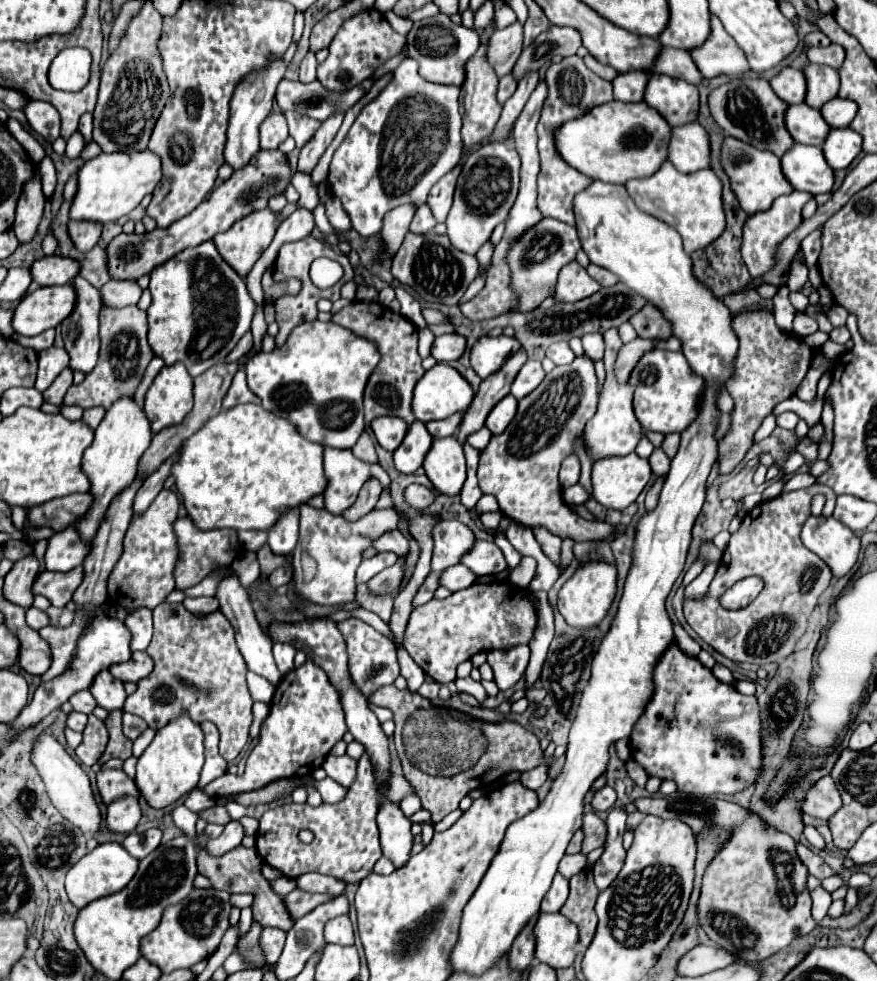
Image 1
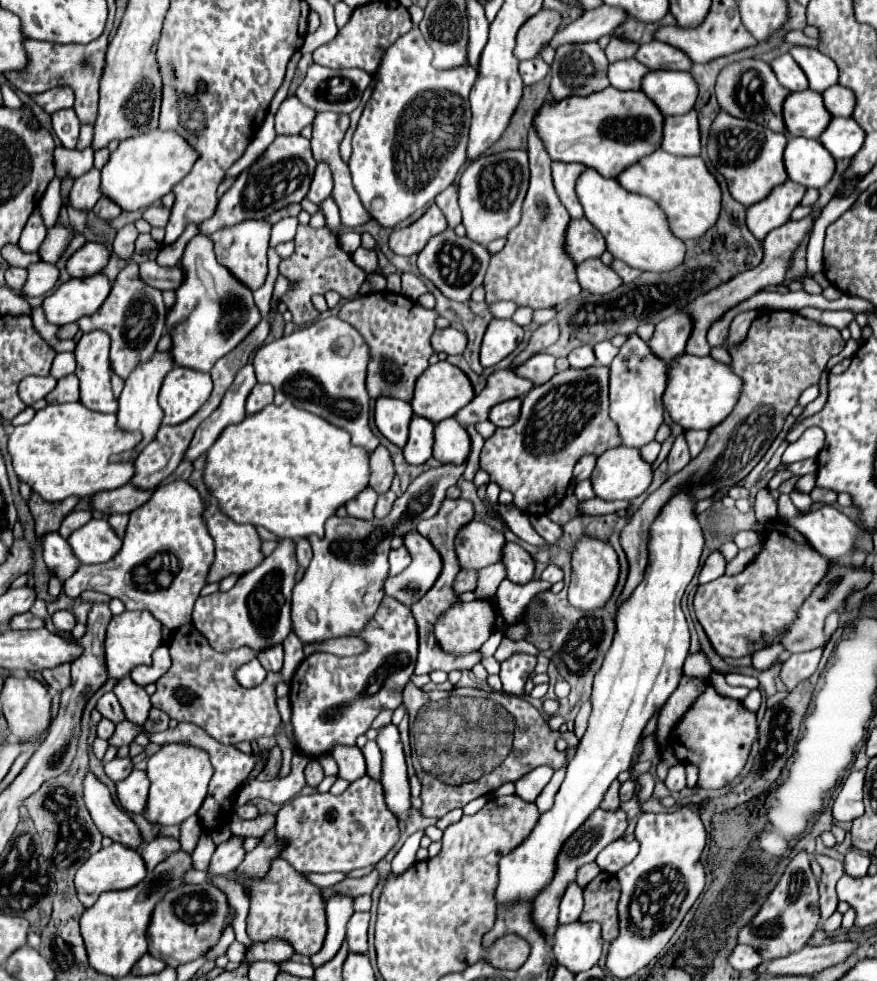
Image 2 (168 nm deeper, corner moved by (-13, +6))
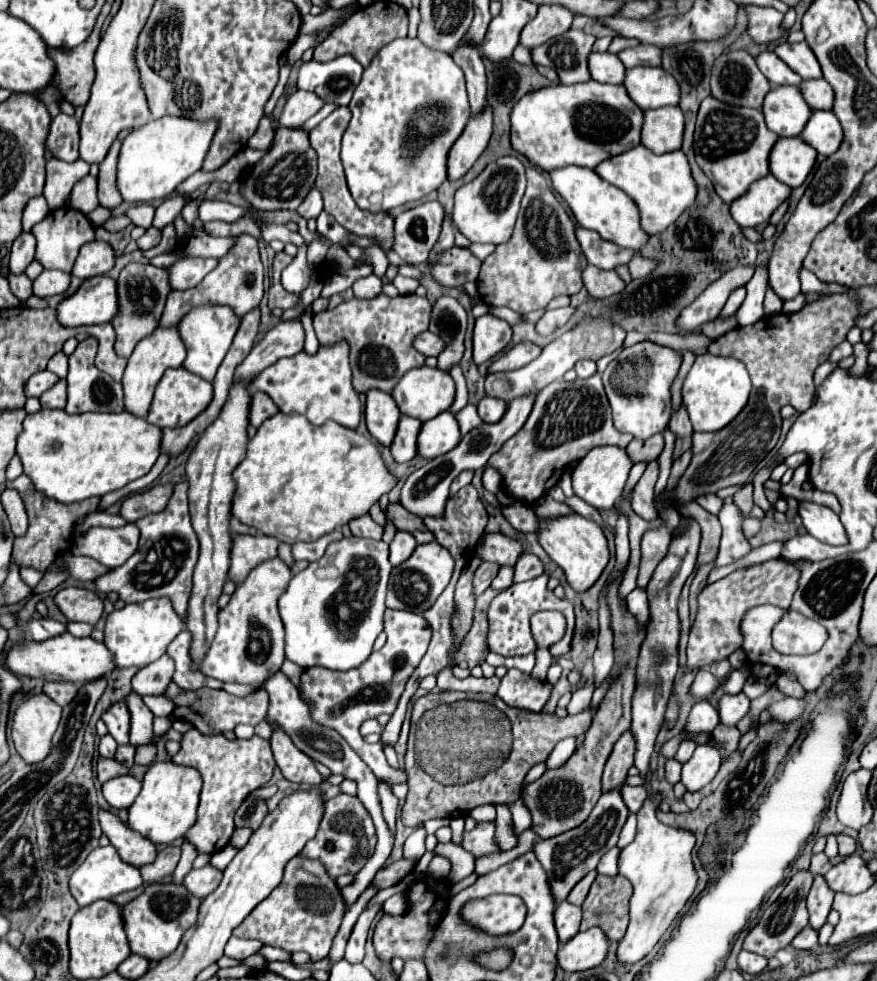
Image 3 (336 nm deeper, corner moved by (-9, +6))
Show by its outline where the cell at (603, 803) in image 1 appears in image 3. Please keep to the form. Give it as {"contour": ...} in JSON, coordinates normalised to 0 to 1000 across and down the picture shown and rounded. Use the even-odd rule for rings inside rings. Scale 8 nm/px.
{"contour":[[[712,800],[709,802],[709,812],[712,812],[712,819],[716,821],[718,829],[727,829],[730,823],[734,821],[737,812],[739,812],[739,806],[737,806],[737,802],[718,802],[718,800]]]}

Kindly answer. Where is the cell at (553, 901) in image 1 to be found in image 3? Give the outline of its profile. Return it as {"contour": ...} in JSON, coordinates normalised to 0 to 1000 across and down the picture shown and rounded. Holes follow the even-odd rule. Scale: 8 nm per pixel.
{"contour":[[[643,918],[634,925],[632,939],[634,939],[634,949],[636,949],[639,961],[645,961],[648,957],[652,957],[652,953],[659,951],[661,937],[664,937],[664,929],[661,929],[659,923]]]}

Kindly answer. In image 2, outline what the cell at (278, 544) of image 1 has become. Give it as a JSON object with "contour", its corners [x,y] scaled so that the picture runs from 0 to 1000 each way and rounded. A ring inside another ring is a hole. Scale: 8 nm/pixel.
{"contour":[[[322,549],[310,566],[306,566],[294,578],[278,584],[260,604],[242,604],[223,611],[219,633],[228,645],[235,647],[246,664],[260,664],[283,657],[290,664],[322,655],[333,643],[331,633],[331,609],[338,586],[338,549]]]}

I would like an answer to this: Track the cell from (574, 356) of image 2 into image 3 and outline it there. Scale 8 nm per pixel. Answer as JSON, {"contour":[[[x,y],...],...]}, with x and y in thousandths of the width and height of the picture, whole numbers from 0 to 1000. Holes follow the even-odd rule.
{"contour":[[[661,368],[661,370],[657,370],[655,376],[657,376],[659,384],[670,386],[670,384],[675,384],[680,380],[680,370],[677,368]]]}

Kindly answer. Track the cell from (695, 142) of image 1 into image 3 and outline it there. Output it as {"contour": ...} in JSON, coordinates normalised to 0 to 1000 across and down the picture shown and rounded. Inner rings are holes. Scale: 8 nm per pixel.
{"contour":[[[753,109],[734,113],[732,148],[746,156],[771,154],[778,148],[780,117],[775,109]]]}

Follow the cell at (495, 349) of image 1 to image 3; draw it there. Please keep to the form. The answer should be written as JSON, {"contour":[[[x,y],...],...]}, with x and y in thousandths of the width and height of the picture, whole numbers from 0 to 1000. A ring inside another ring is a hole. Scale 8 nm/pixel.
{"contour":[[[550,321],[540,331],[540,370],[547,372],[554,366],[568,362],[584,344],[584,335],[575,325],[563,321]]]}

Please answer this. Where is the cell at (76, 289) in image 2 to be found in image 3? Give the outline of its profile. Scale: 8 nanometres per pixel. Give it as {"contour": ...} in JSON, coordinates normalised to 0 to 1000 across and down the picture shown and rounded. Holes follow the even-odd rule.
{"contour":[[[114,280],[96,286],[91,295],[66,311],[66,327],[75,333],[123,329],[135,317],[132,286]]]}

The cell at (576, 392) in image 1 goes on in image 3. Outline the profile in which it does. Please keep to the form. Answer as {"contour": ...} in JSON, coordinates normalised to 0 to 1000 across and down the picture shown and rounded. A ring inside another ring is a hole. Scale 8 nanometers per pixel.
{"contour":[[[684,380],[652,390],[639,386],[613,401],[597,435],[559,466],[556,474],[572,482],[577,501],[609,515],[609,511],[620,507],[636,492],[641,480],[650,472],[661,470],[673,458],[682,454],[714,456],[721,448],[721,443],[702,439],[698,431],[696,411],[691,407]]]}

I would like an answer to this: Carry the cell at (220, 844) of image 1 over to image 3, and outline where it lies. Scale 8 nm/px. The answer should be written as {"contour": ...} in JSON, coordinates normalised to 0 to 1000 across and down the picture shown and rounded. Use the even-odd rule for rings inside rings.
{"contour":[[[233,882],[230,886],[219,886],[212,892],[210,904],[226,916],[235,916],[251,902],[251,896],[253,890],[249,886],[244,886],[242,882]]]}

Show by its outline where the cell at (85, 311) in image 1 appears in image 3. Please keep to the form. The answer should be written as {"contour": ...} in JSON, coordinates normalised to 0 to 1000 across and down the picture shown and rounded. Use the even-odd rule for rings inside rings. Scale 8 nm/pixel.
{"contour":[[[107,344],[91,348],[87,358],[80,362],[80,376],[78,376],[78,411],[73,419],[80,423],[84,421],[100,421],[100,419],[112,419],[112,421],[139,421],[141,419],[141,399],[139,390],[130,388],[125,382],[119,382],[114,376],[107,372],[112,348]]]}

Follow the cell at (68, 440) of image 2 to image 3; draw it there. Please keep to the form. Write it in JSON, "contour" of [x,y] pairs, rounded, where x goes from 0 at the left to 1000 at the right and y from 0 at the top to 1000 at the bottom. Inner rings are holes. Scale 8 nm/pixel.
{"contour":[[[48,417],[30,423],[18,464],[43,501],[68,513],[87,513],[107,505],[116,507],[164,486],[182,464],[182,452],[185,437],[146,419],[78,423],[66,417]]]}

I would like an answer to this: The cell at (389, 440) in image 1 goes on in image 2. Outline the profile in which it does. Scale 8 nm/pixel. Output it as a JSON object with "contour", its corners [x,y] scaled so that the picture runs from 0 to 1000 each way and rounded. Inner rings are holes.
{"contour":[[[436,405],[429,409],[426,429],[433,441],[452,456],[461,456],[465,448],[465,431],[470,429],[470,415],[463,409]]]}

